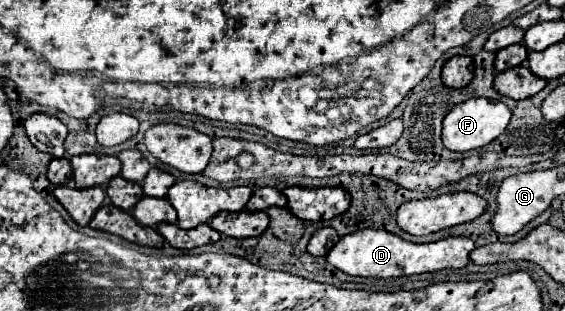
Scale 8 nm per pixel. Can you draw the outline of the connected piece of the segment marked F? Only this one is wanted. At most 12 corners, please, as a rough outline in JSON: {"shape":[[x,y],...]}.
{"shape":[[457,104],[443,120],[443,144],[469,152],[507,128],[507,104]]}

